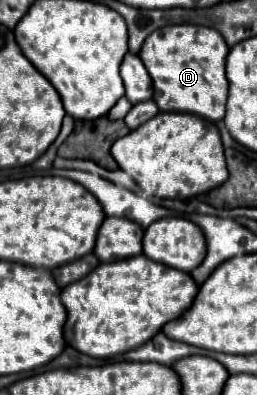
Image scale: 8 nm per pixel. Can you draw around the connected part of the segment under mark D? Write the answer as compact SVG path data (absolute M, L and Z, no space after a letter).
M167 25L151 33L141 47L141 61L153 79L153 101L161 111L193 113L209 121L219 121L225 115L227 79L225 57L229 47L221 33L203 25Z

